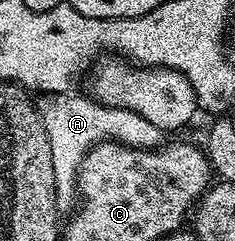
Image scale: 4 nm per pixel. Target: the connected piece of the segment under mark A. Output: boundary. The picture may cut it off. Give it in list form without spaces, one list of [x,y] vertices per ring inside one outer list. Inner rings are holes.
[[[79,91],[40,96],[37,108],[45,135],[49,135],[49,151],[53,151],[55,205],[63,215],[70,214],[77,204],[79,168],[93,146],[102,141],[118,141],[120,145],[131,145],[134,149],[154,149],[161,141],[161,130],[153,127],[149,119],[141,119],[141,115],[121,107],[103,105],[90,95],[82,97]]]

